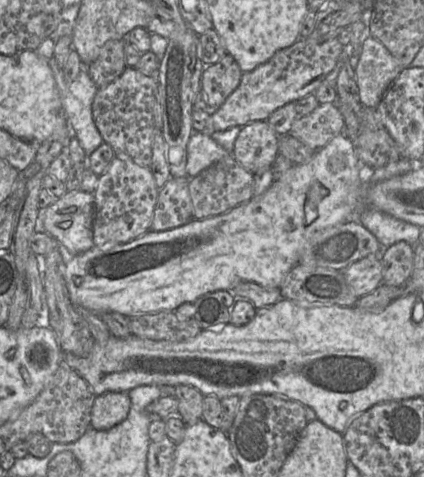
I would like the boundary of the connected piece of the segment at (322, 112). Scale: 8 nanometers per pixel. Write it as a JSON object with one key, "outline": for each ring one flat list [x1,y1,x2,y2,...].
{"outline":[[320,103,309,114,297,117,289,134,310,148,318,150,344,132,344,118,332,103]]}

